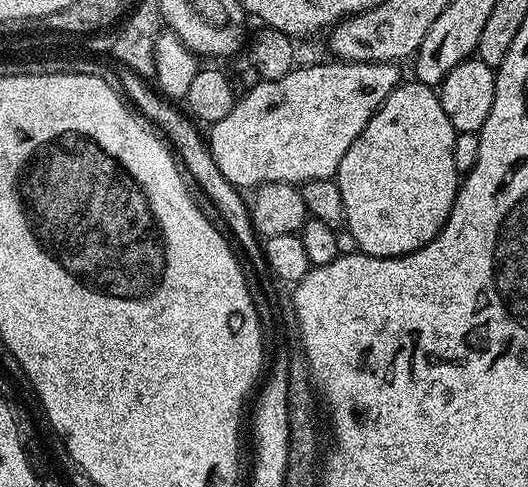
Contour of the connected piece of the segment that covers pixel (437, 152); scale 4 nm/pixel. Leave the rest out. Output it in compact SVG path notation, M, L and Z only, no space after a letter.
M419 81L411 82L401 82L400 86L395 87L390 93L390 97L386 97L384 104L370 117L366 129L362 129L362 133L358 133L354 145L350 145L350 149L346 149L346 157L342 157L342 165L338 165L334 176L338 189L342 193L346 231L352 234L353 241L360 246L357 248L363 254L382 257L383 259L398 257L399 255L409 255L418 249L422 249L430 241L434 241L434 237L446 225L446 221L452 212L452 206L456 203L458 172L454 165L454 141L458 132L454 129L454 125L450 125L450 117L446 117L446 109L442 109L439 94L433 88L426 86L425 83Z

